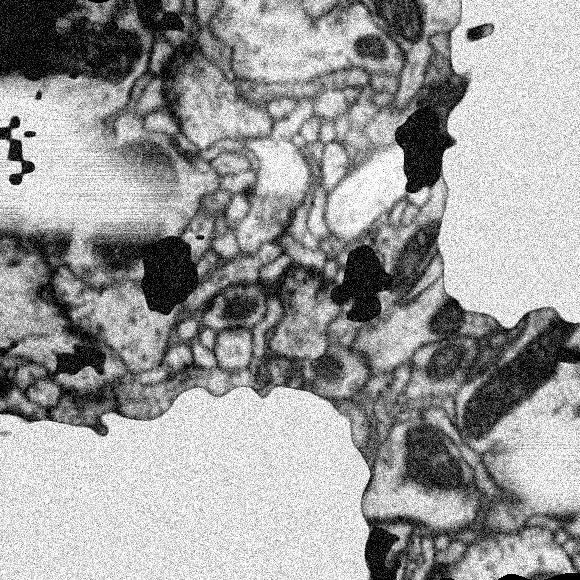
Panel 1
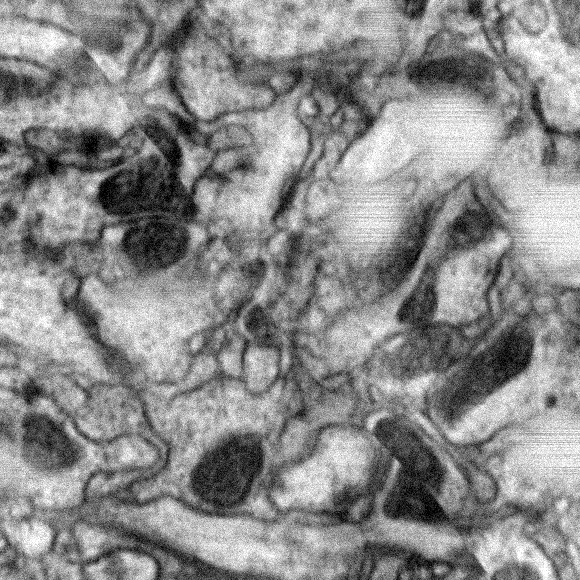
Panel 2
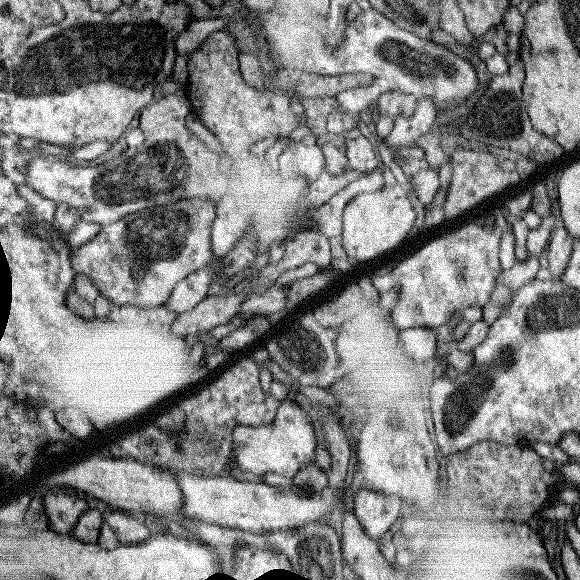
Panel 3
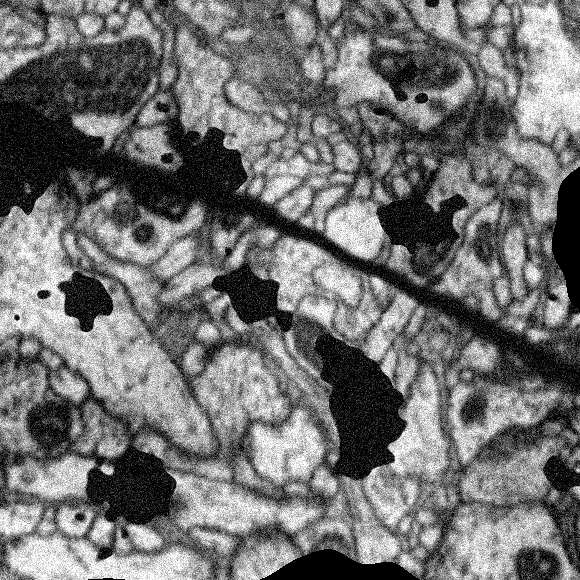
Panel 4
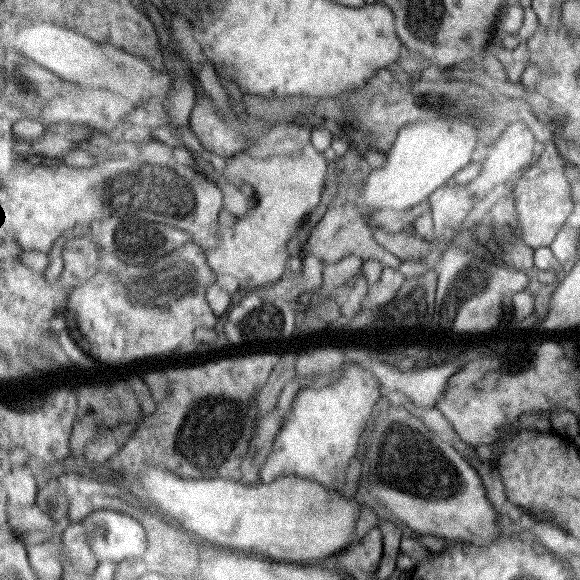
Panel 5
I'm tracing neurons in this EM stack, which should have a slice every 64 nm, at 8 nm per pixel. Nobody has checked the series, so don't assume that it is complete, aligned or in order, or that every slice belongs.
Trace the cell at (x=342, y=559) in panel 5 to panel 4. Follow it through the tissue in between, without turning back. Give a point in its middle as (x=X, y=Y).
(x=393, y=499)

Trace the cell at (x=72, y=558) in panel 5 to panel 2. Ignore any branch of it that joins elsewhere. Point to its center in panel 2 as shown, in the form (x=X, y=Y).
(x=101, y=574)

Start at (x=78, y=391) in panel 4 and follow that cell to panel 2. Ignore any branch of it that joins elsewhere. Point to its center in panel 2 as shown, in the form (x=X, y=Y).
(x=70, y=397)

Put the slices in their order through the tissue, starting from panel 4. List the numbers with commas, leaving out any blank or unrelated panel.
4, 3, 1, 2, 5

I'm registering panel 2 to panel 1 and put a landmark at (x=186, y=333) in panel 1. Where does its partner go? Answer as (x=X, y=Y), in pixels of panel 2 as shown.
(x=215, y=343)

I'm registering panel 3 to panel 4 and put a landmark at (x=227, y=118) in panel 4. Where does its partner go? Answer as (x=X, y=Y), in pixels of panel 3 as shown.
(x=244, y=97)

